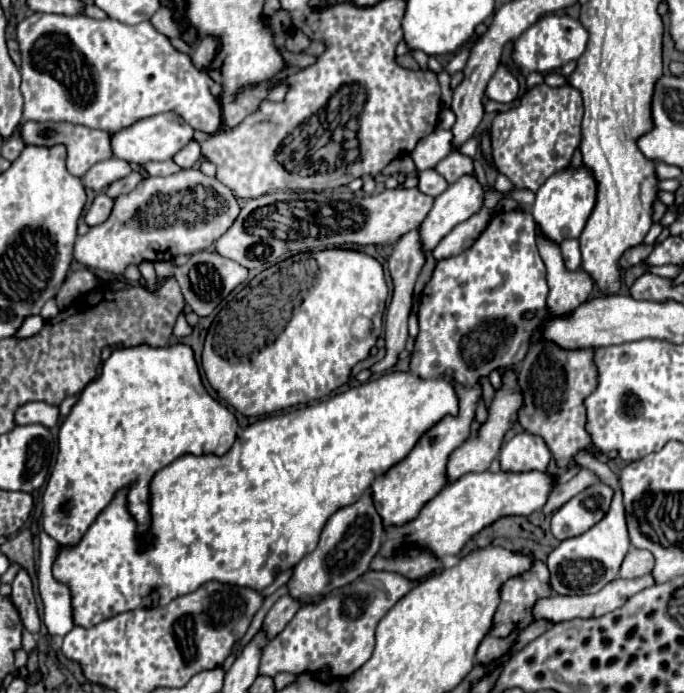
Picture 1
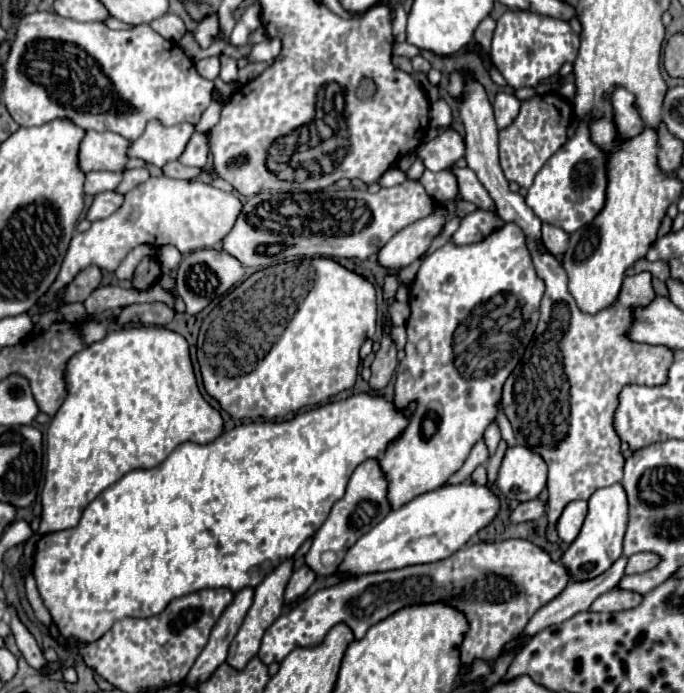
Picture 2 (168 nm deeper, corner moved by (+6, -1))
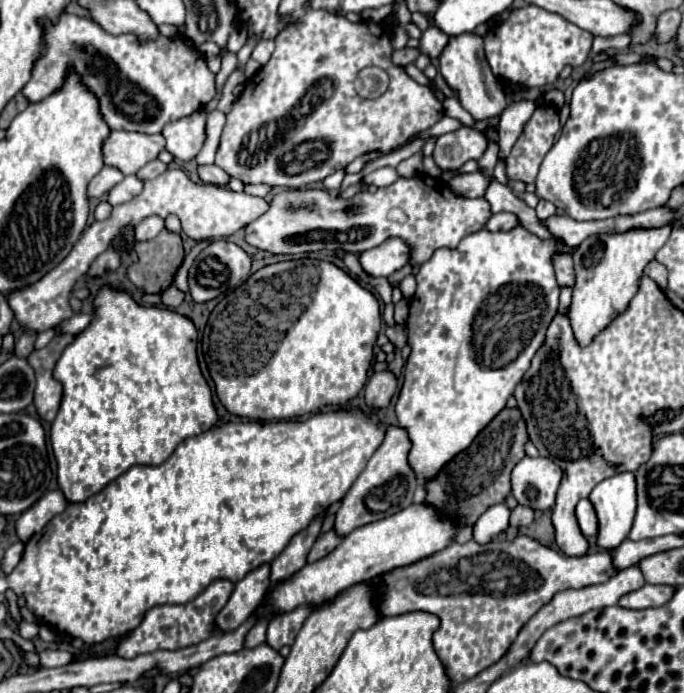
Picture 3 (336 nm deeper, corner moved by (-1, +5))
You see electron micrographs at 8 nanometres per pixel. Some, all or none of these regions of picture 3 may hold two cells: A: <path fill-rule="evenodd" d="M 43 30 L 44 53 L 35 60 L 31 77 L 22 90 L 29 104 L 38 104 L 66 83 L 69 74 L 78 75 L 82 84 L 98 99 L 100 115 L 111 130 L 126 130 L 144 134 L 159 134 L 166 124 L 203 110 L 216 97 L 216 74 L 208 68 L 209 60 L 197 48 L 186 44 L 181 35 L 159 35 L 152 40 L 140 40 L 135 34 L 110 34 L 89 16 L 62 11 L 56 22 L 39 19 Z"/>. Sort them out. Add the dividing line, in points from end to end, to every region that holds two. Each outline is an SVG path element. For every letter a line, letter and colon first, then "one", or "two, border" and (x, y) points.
A: one

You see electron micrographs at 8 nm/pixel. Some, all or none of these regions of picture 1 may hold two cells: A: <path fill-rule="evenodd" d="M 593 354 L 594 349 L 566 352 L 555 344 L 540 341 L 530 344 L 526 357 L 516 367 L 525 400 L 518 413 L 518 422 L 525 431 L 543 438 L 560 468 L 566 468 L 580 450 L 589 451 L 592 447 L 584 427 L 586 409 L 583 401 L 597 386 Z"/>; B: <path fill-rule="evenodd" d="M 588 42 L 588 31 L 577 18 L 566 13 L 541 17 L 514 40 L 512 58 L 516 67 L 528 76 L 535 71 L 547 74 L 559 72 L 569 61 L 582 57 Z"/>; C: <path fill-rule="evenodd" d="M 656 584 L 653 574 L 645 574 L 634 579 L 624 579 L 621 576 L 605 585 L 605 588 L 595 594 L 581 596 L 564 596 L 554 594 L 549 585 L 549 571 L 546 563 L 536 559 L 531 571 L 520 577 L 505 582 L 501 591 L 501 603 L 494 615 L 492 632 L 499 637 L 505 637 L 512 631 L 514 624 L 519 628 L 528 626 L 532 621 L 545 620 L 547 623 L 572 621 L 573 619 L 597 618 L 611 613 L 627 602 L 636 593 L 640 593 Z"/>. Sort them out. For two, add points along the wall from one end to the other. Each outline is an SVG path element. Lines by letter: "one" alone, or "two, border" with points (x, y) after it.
A: one
B: one
C: two, border (553, 594), (538, 598), (532, 604), (529, 613), (533, 620)

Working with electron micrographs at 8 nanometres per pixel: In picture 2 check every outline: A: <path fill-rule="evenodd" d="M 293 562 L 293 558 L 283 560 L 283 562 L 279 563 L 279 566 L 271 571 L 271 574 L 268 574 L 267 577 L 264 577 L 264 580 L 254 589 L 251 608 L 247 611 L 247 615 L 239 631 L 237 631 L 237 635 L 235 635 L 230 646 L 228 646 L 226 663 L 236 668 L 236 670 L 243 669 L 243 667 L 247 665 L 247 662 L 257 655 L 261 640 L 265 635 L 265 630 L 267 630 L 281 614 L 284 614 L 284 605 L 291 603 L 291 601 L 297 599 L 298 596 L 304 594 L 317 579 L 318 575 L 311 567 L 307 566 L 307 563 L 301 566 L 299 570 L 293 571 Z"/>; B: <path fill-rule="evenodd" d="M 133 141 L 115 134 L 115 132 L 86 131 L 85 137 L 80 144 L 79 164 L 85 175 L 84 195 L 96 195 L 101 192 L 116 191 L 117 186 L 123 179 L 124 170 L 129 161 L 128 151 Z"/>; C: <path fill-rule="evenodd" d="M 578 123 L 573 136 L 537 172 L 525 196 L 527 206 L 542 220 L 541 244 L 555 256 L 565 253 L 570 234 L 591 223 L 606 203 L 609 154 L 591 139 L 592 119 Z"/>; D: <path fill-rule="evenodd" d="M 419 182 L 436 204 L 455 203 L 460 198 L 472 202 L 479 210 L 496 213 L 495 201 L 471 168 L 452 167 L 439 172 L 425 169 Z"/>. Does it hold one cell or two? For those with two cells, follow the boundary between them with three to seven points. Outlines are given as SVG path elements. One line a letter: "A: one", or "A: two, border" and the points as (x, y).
A: two, border (293, 571), (283, 593), (283, 598), (286, 602)
B: two, border (121, 172), (101, 169), (86, 173)
C: two, border (542, 222), (546, 221), (558, 225), (569, 235)
D: two, border (452, 169), (457, 180), (459, 197)

